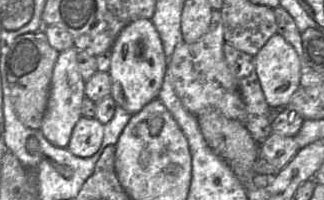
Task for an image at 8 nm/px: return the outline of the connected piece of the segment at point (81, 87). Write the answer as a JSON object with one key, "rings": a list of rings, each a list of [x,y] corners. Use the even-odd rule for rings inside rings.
{"rings":[[[73,46],[59,52],[54,66],[47,109],[41,125],[44,137],[54,146],[68,147],[73,128],[82,117],[82,103],[85,98],[85,81],[79,72],[78,50]]]}

